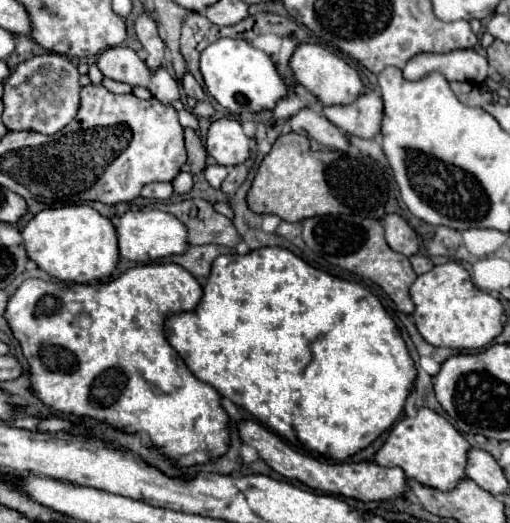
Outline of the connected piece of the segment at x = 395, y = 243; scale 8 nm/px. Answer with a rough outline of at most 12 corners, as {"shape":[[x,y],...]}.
{"shape":[[399,214],[383,218],[385,240],[395,252],[417,254],[419,238]]}

